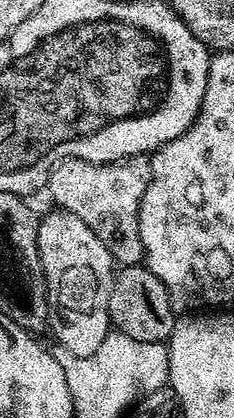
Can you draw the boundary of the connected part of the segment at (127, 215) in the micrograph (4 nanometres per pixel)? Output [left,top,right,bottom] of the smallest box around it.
[46,157,151,267]

